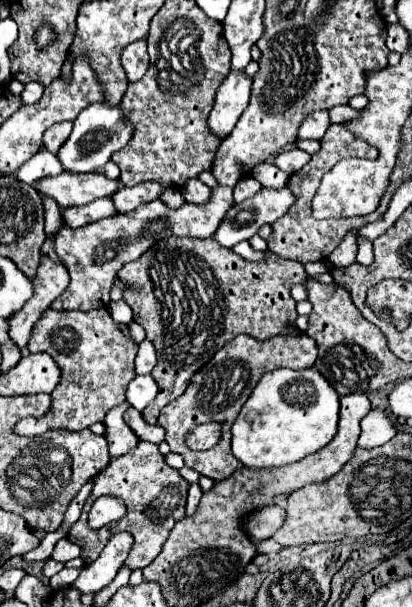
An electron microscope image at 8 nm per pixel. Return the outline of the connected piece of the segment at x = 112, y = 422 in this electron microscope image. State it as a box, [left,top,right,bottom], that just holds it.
[104,403,138,459]

